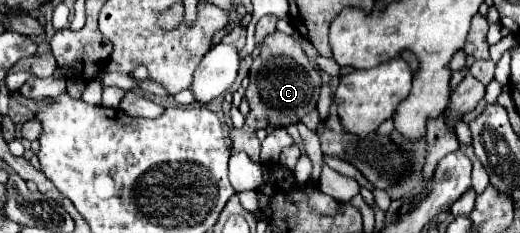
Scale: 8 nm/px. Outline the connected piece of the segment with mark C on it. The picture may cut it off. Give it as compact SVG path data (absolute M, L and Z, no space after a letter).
M275 31L269 35L263 43L261 55L255 57L249 73L249 89L247 99L251 105L251 113L247 115L247 121L243 129L231 129L231 147L235 151L245 151L253 161L259 161L259 147L261 141L255 135L255 129L271 127L271 125L291 125L299 121L303 115L307 115L311 109L315 109L321 77L315 71L313 63L307 59L307 55L301 51L299 43L293 41L289 35L283 35Z

